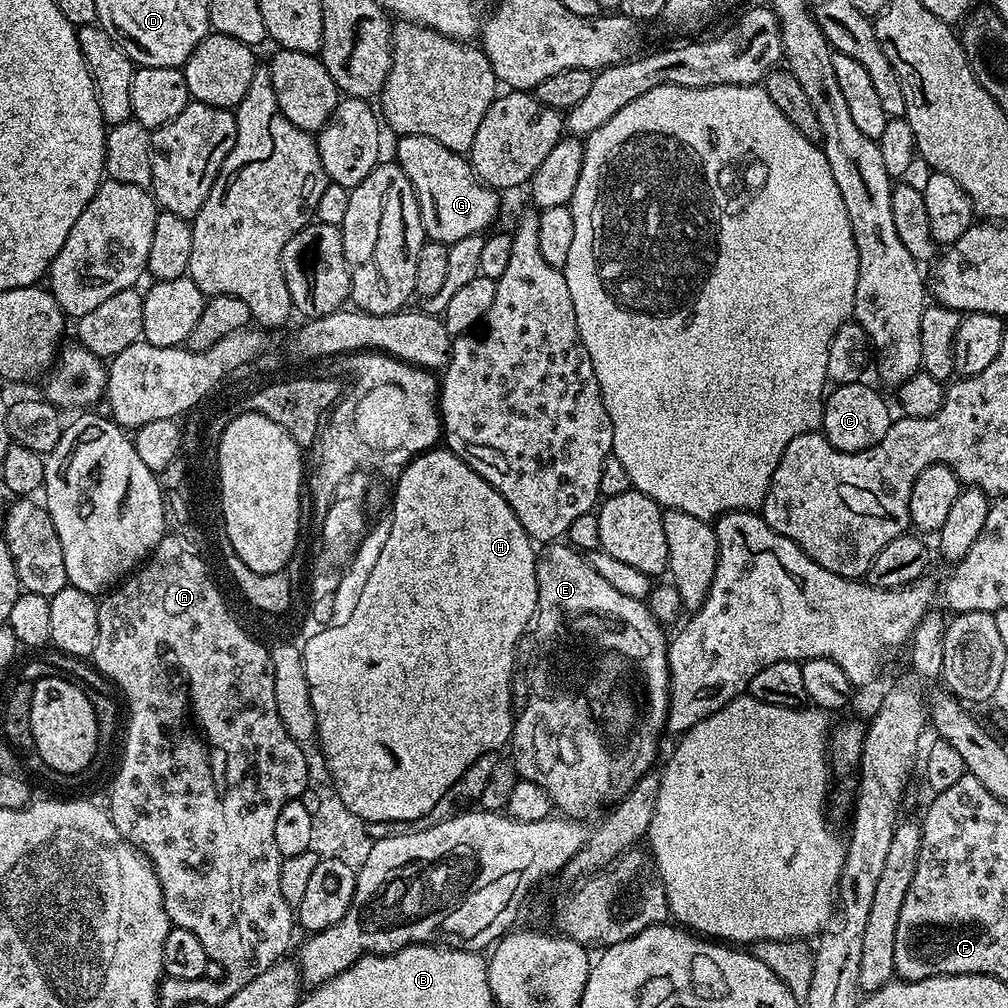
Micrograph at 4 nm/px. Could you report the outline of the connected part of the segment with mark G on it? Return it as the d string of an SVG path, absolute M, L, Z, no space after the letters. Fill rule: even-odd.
M402 136L395 142L394 160L414 186L427 239L450 245L458 238L487 233L495 225L492 223L500 212L501 193L481 181L461 153L425 136Z

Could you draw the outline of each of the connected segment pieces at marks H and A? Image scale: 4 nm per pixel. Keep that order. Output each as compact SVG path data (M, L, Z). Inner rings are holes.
M429 450L422 452L419 456L409 460L407 467L400 474L400 479L395 483L394 491L396 491L396 497L392 500L392 521L388 524L388 534L386 533L383 537L384 545L382 546L382 552L373 559L373 570L370 572L370 578L366 581L366 586L363 587L362 598L359 599L358 606L354 609L354 614L345 620L329 623L320 632L314 633L309 640L303 641L302 644L306 682L310 686L310 702L314 706L314 714L316 715L318 745L320 744L321 750L324 751L321 752L322 758L328 764L328 769L332 775L332 784L335 786L337 794L342 798L342 802L346 802L346 806L350 811L368 824L402 822L403 820L413 820L414 818L428 816L430 810L434 810L434 806L438 806L438 798L442 798L442 794L446 794L446 790L450 790L450 786L454 786L459 780L463 780L465 776L469 775L470 769L479 761L481 756L486 755L487 752L499 753L501 751L500 747L503 744L505 747L511 741L514 721L514 709L512 710L512 671L518 667L514 645L517 644L516 637L519 637L522 631L530 628L530 625L533 623L531 622L532 615L535 617L538 612L538 582L536 581L536 558L538 552L537 549L532 549L535 548L534 541L526 534L522 522L518 522L514 510L510 510L506 498L502 498L502 494L498 494L498 490L494 490L494 486L487 484L466 461L447 450L436 451Z
M165 534L161 541L148 556L146 563L139 570L133 571L119 586L113 587L99 601L100 609L98 610L98 642L94 646L90 660L91 663L96 663L96 668L104 676L109 676L114 683L120 687L122 695L128 699L128 733L124 736L124 757L120 760L120 769L116 772L116 777L112 780L112 793L108 796L108 804L106 803L107 811L112 817L114 826L118 830L118 834L122 834L122 838L126 838L140 849L141 853L152 863L152 869L158 874L158 882L162 886L162 894L164 895L164 905L166 906L166 914L169 921L175 927L182 930L190 930L190 934L194 934L194 938L198 938L198 942L202 942L202 950L206 950L209 960L218 962L224 971L223 980L219 981L218 988L220 988L221 997L224 1000L234 998L234 994L238 990L242 990L242 986L246 986L250 982L254 982L254 978L258 978L258 974L262 974L270 966L274 966L279 960L285 959L288 947L292 944L292 924L294 928L294 910L286 902L286 898L282 898L282 889L278 883L278 874L280 873L281 855L278 850L278 842L274 842L274 825L278 822L278 814L282 814L282 806L286 806L290 800L298 800L302 793L307 790L308 786L308 766L310 763L309 757L304 757L305 749L294 738L290 738L290 734L286 730L286 726L282 726L282 718L278 714L278 702L274 702L274 666L272 665L272 654L264 654L260 647L257 647L252 640L244 636L240 629L236 628L232 619L229 619L226 612L220 612L220 598L216 593L212 592L211 585L205 579L203 567L200 566L202 558L197 554L188 552L187 548L181 544L181 540L173 534Z

